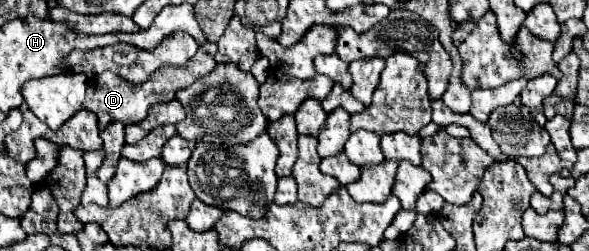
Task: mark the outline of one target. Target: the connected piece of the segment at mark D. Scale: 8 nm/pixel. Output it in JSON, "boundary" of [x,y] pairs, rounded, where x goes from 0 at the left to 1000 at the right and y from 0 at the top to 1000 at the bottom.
{"boundary":[[[350,171],[336,195],[336,211],[319,243],[319,259],[312,267],[295,267],[295,259],[278,259],[272,275],[265,275],[255,315],[248,331],[217,331],[211,323],[207,307],[180,283],[173,291],[170,307],[156,315],[149,331],[149,363],[146,363],[146,402],[143,402],[143,434],[156,442],[166,458],[166,514],[173,522],[180,498],[187,498],[190,482],[204,482],[211,498],[228,498],[228,490],[238,490],[251,434],[265,410],[285,410],[299,386],[299,363],[326,339],[336,307],[346,307],[353,299],[363,267],[367,267],[367,243],[363,243],[363,211],[367,211],[367,171]]]}

